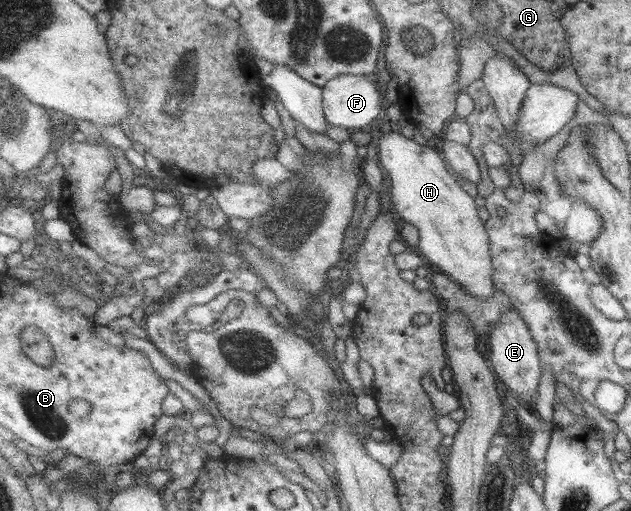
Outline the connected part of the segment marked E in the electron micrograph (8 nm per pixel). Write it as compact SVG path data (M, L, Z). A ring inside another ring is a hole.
M515 307L503 311L501 320L497 322L497 326L493 328L490 335L492 350L490 361L496 375L504 382L509 391L530 405L530 400L536 395L542 367L539 349L537 349L536 341L533 341L528 325L525 317L521 316L521 312L517 312Z

